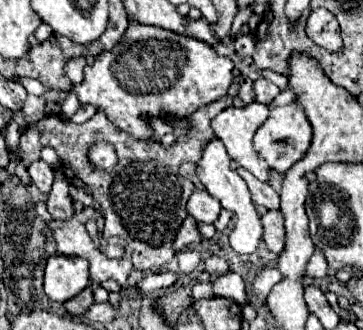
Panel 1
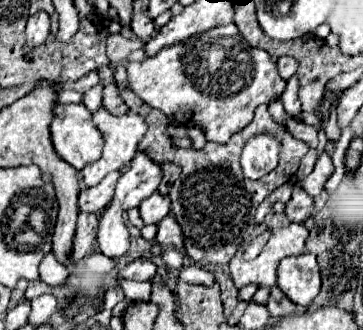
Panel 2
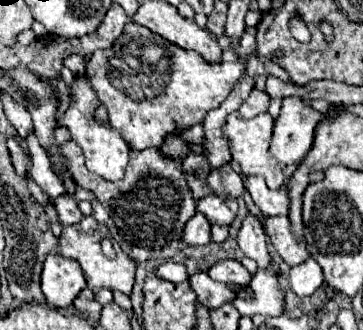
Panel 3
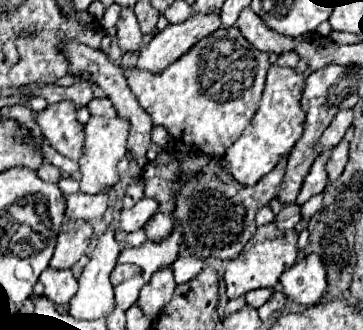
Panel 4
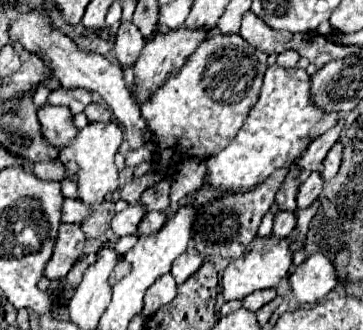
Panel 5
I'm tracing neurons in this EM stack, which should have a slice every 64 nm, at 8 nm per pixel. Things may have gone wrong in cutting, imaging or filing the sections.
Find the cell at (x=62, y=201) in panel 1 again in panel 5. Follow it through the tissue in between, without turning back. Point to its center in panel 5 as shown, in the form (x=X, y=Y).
(x=284, y=222)

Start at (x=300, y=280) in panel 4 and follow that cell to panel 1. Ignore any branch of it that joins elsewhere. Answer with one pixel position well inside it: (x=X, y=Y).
(x=64, y=276)

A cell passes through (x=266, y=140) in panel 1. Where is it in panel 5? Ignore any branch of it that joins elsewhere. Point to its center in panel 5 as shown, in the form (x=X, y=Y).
(x=57, y=121)

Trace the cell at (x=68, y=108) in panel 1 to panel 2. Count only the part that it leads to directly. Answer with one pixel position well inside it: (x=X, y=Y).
(x=290, y=100)

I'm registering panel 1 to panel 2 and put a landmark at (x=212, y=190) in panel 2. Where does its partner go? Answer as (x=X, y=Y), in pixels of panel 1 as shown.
(x=150, y=190)

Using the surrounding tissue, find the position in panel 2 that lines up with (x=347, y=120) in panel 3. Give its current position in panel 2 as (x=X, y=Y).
(x=15, y=120)

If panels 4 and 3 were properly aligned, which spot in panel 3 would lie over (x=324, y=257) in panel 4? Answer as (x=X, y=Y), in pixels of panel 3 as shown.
(x=38, y=257)

